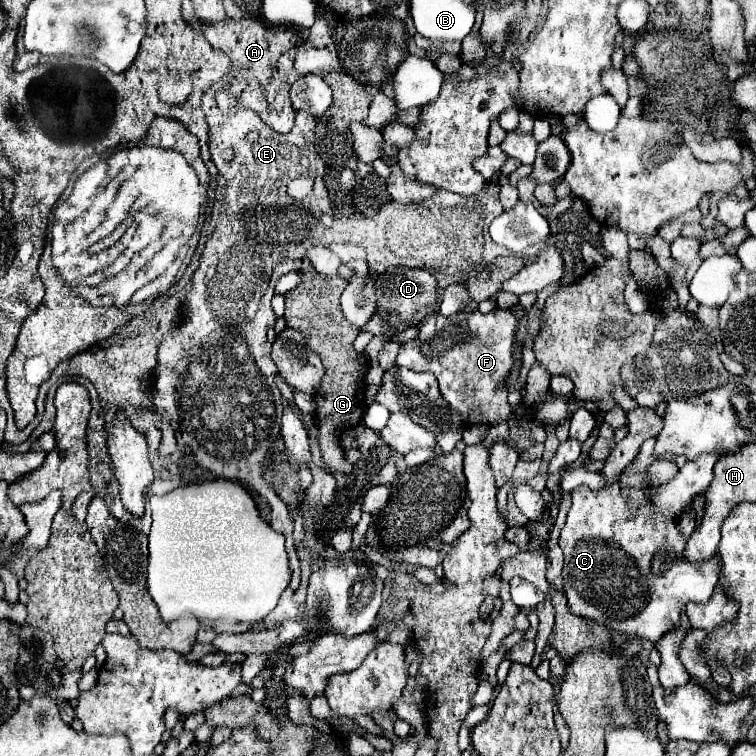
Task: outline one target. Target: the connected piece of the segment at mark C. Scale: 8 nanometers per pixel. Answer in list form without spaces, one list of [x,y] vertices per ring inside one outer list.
[[[612,483],[600,491],[578,487],[572,491],[572,507],[559,537],[564,554],[564,593],[568,597],[570,611],[598,621],[612,631],[658,643],[660,637],[670,633],[680,623],[680,615],[686,605],[706,603],[718,583],[718,563],[714,559],[690,563],[684,557],[686,543],[688,537],[678,531],[676,519],[664,517],[660,511],[652,511],[646,505],[632,505],[632,501],[622,495],[618,483]]]

